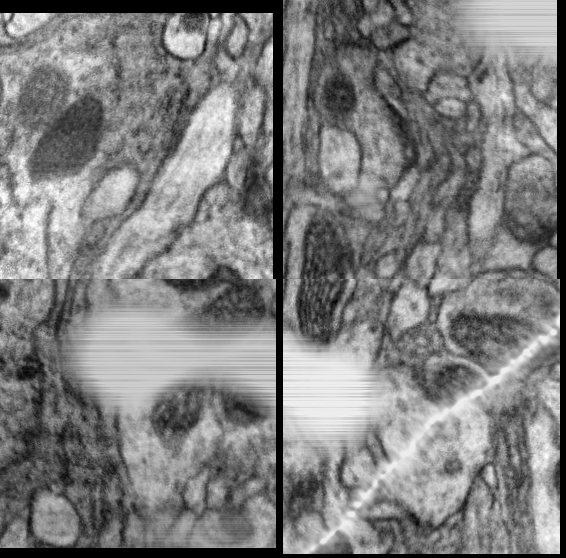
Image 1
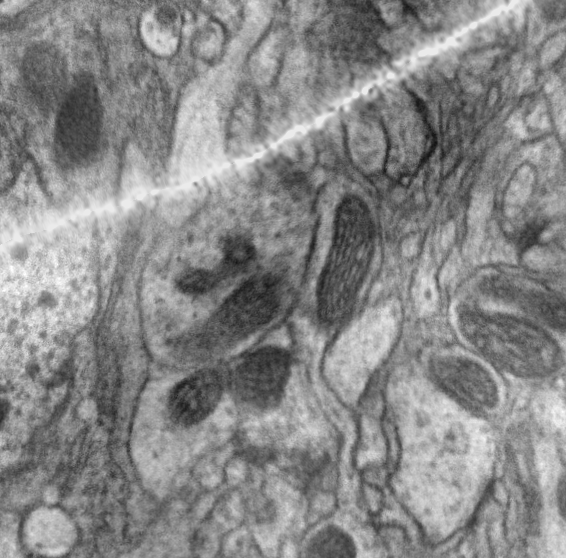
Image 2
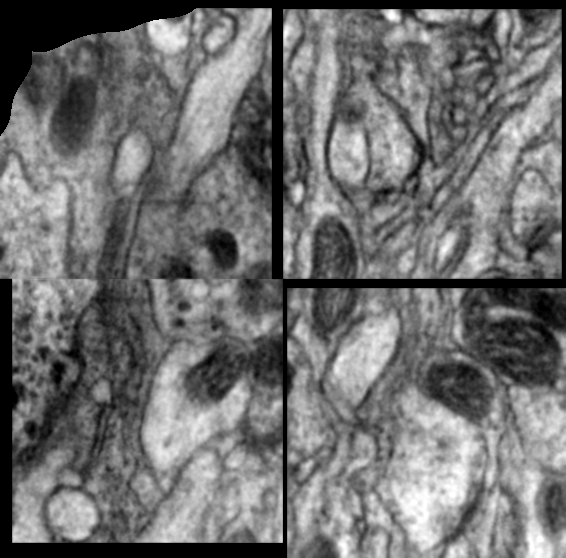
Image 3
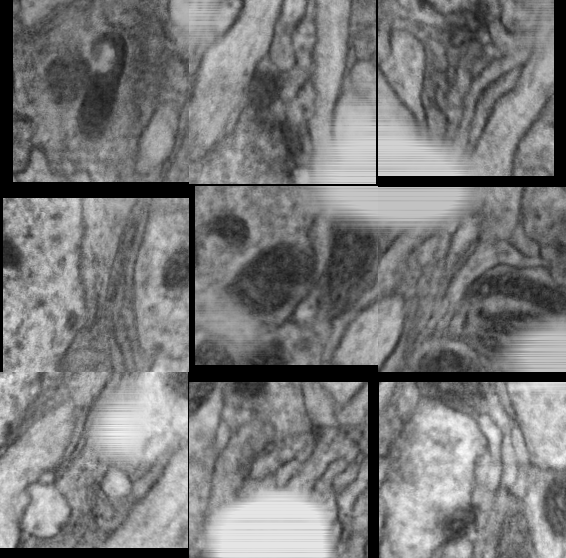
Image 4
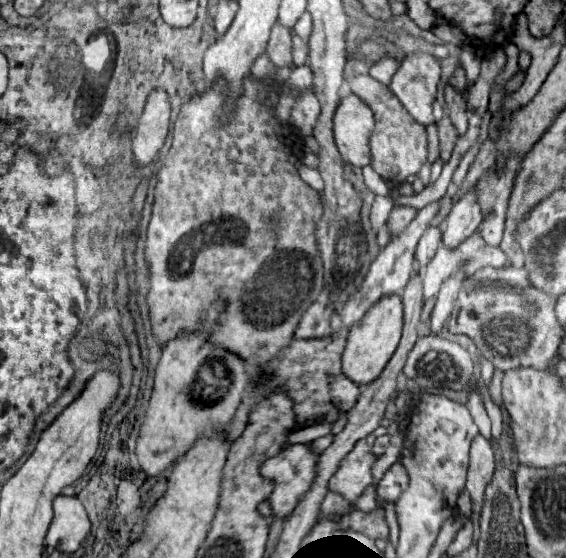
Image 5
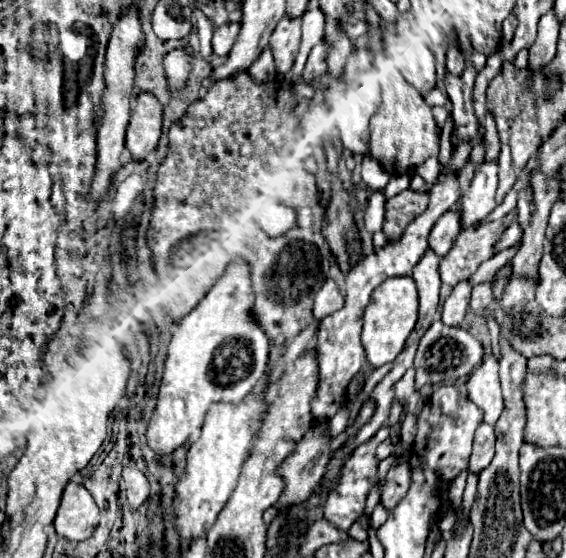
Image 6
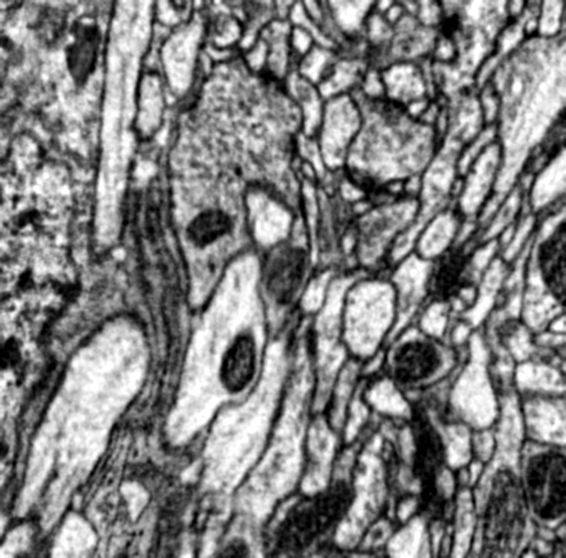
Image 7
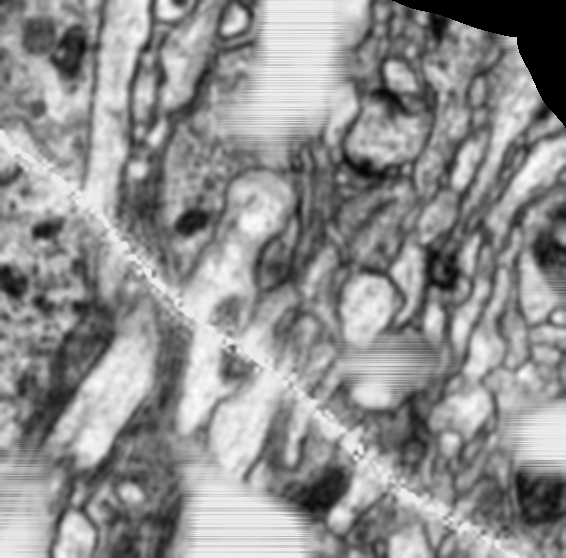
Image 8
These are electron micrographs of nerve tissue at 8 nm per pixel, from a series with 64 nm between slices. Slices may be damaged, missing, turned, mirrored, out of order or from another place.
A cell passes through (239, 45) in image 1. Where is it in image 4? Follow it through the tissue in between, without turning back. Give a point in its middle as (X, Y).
(228, 9)

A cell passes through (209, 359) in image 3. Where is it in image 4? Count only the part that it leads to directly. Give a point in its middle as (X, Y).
(181, 387)

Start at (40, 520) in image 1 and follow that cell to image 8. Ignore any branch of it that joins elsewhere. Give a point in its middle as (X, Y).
(74, 544)

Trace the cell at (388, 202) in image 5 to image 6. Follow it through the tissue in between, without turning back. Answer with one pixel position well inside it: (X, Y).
(374, 222)

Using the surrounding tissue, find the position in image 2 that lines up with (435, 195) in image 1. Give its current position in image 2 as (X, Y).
(443, 183)

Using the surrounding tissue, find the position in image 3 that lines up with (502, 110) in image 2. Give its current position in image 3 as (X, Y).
(494, 119)

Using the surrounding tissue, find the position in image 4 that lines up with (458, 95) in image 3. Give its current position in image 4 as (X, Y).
(451, 75)

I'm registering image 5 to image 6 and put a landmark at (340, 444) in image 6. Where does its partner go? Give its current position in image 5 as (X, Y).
(339, 436)

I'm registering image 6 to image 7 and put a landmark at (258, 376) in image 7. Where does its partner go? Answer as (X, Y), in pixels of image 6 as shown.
(258, 366)

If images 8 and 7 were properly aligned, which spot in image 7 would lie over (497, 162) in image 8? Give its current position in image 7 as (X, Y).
(517, 170)

